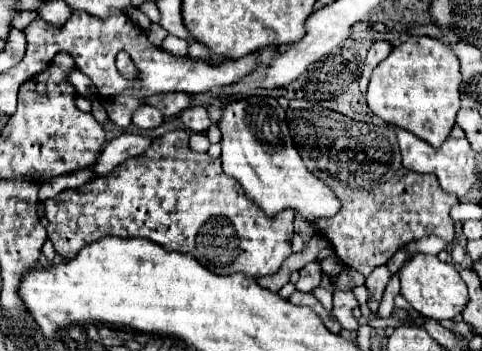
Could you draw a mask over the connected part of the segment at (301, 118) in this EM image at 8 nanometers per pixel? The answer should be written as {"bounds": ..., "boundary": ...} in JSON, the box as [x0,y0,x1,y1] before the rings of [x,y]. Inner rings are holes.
{"bounds":[287,99,457,277],"boundary":[[[304,99],[290,101],[287,123],[305,167],[321,177],[341,201],[339,213],[331,219],[317,219],[313,229],[333,245],[347,267],[367,277],[399,247],[423,235],[433,233],[447,243],[453,241],[455,225],[449,211],[457,205],[455,195],[445,193],[435,175],[419,175],[403,167],[391,127],[367,125]],[[387,131],[393,131],[393,137]]]}

